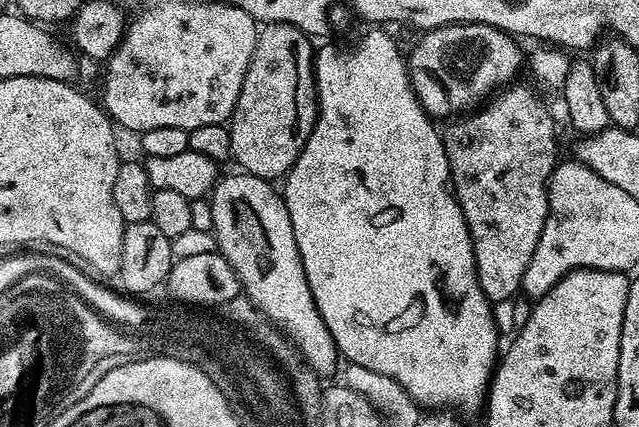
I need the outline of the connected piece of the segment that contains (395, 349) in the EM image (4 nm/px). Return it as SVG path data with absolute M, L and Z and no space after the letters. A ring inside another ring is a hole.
M380 30L377 35L371 36L371 40L367 40L367 44L363 44L363 48L359 48L359 52L355 52L355 56L331 56L331 51L329 51L326 46L320 47L318 51L314 53L315 95L317 97L315 129L309 134L309 138L305 142L305 146L297 158L295 166L288 170L285 177L285 183L287 183L287 185L285 185L284 188L281 188L281 195L287 202L289 222L293 222L293 234L297 238L297 250L301 254L301 262L305 266L305 278L309 282L309 290L313 294L313 302L317 302L317 310L321 314L321 318L325 322L329 334L333 334L333 342L339 350L340 357L348 364L356 363L358 366L363 366L367 370L376 371L377 374L391 376L408 392L412 399L424 409L459 410L455 408L469 408L475 405L478 400L480 403L489 391L493 373L497 368L497 357L501 352L501 344L499 348L499 332L495 329L495 316L491 313L491 311L493 311L493 305L491 301L485 298L485 294L477 282L477 270L475 269L475 259L473 258L473 242L471 241L471 235L467 229L467 223L461 214L458 202L455 201L452 189L449 187L451 182L451 171L449 170L449 162L447 161L447 155L445 154L445 146L443 145L440 129L438 127L435 129L436 121L428 116L426 110L419 105L419 100L415 97L415 91L411 88L411 75L407 73L407 61L404 53L399 53L399 48L395 45L394 38L387 32L390 31Z

